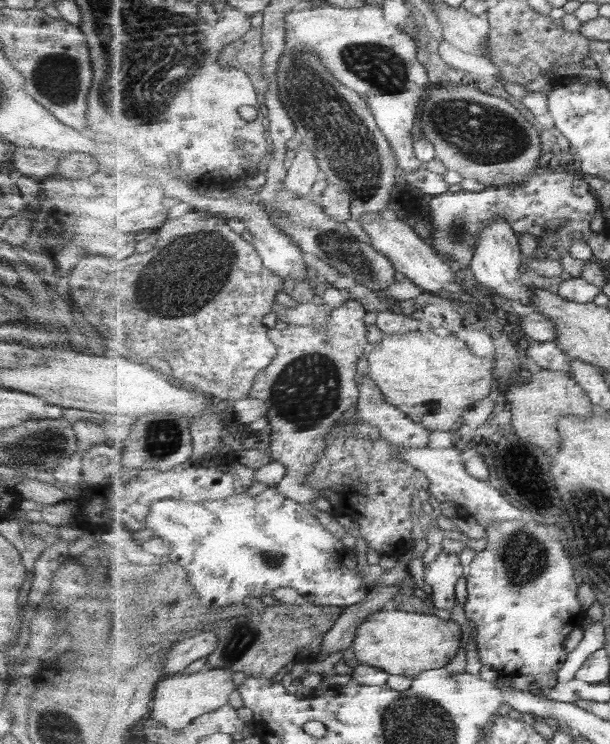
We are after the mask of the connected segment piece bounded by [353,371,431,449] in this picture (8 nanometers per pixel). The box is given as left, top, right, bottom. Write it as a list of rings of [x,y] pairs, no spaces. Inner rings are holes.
[[[365,371],[365,374],[357,377],[357,386],[360,390],[360,398],[358,405],[353,412],[361,422],[377,427],[380,437],[388,440],[393,445],[400,445],[404,448],[426,448],[429,446],[429,436],[431,430],[425,426],[415,423],[405,412],[398,410],[395,406],[386,402],[386,397],[382,394],[382,390],[377,386],[375,380],[371,378]]]

